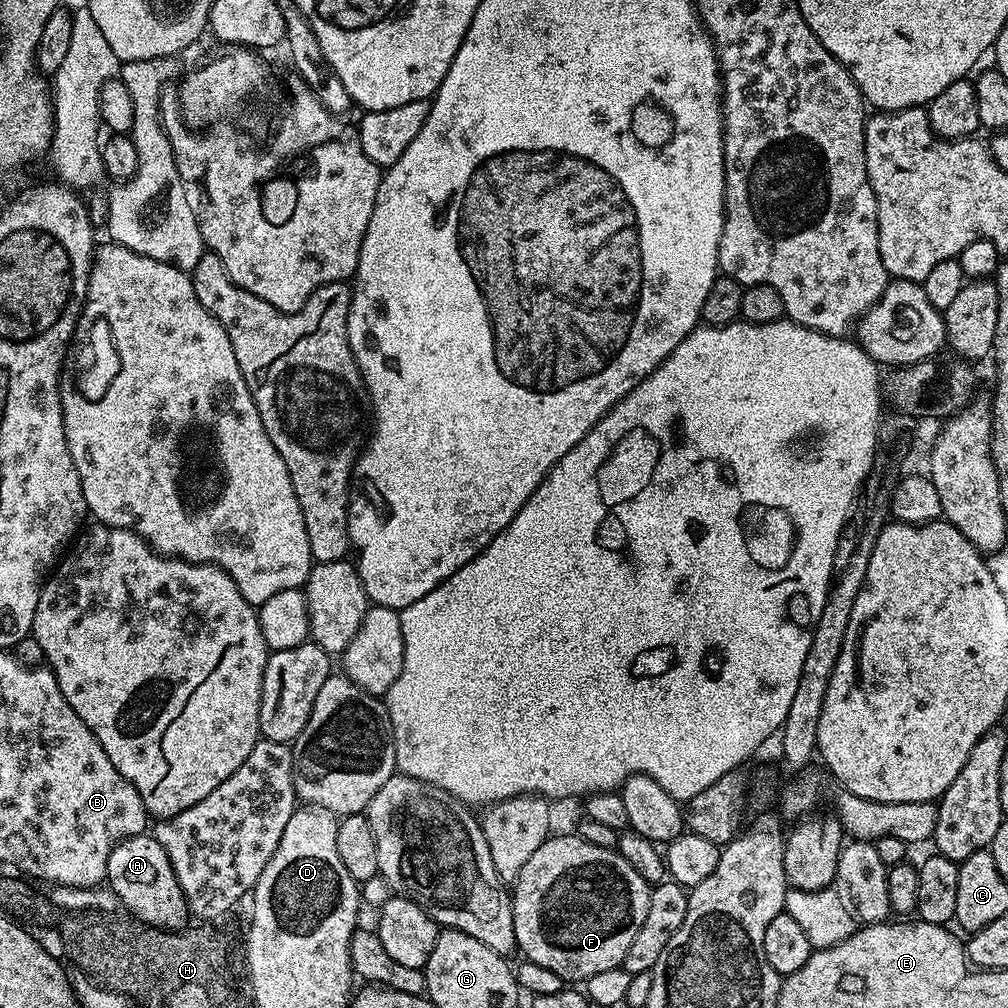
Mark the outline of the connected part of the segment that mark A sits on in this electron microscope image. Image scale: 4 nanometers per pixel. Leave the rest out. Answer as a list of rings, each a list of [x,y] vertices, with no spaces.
[[[155,835],[132,836],[116,844],[107,858],[107,874],[105,876],[108,886],[111,886],[117,898],[124,904],[131,917],[140,922],[161,930],[180,930],[189,923],[190,913],[188,903],[178,886],[178,878],[166,858],[166,850],[156,841]]]

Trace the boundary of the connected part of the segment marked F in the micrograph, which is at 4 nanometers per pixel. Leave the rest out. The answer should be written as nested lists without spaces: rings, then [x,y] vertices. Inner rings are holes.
[[[570,834],[570,836],[553,835],[546,842],[542,842],[542,846],[538,846],[538,850],[534,850],[534,855],[526,861],[526,866],[522,866],[516,883],[510,888],[512,898],[510,927],[516,935],[517,949],[521,953],[524,951],[522,953],[523,959],[538,962],[538,966],[546,966],[546,970],[554,970],[554,974],[558,974],[566,982],[576,982],[572,980],[583,982],[594,978],[594,974],[602,974],[602,970],[614,970],[621,967],[626,958],[626,950],[630,950],[630,945],[634,942],[638,930],[642,930],[642,922],[646,922],[646,914],[650,910],[652,889],[653,885],[648,884],[646,878],[642,878],[642,874],[638,874],[638,870],[634,870],[634,866],[630,866],[630,862],[626,862],[626,858],[622,858],[615,847],[603,848],[600,845],[591,844],[577,834]]]

